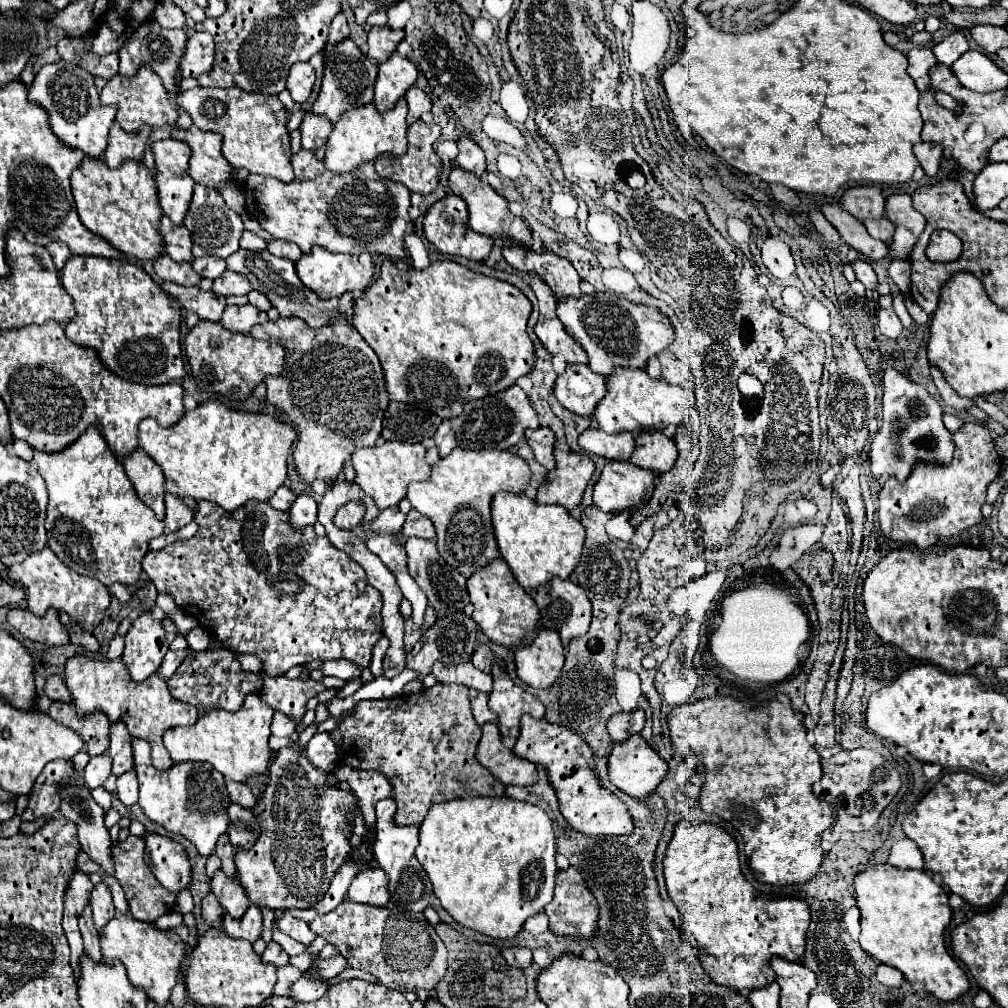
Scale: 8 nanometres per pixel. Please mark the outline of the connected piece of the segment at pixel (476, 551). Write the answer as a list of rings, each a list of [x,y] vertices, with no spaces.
[[[455,447],[447,457],[433,465],[427,481],[409,485],[407,499],[413,509],[433,521],[441,557],[461,575],[469,577],[491,559],[499,557],[491,525],[491,499],[499,491],[523,493],[529,487],[529,479],[529,465],[515,453],[503,449],[471,451]]]

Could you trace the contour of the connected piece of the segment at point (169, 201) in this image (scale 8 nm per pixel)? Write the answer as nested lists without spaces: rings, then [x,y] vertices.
[[[161,139],[153,143],[153,155],[157,165],[155,183],[159,205],[173,223],[183,223],[195,185],[187,173],[191,147],[177,139]]]

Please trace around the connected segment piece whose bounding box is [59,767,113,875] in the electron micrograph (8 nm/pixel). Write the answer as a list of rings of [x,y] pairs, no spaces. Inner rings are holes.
[[[71,767],[71,781],[67,785],[63,785],[63,789],[59,789],[59,797],[61,797],[59,811],[63,813],[63,817],[67,817],[69,821],[73,821],[77,825],[77,837],[79,837],[79,843],[81,843],[83,851],[95,863],[99,863],[107,873],[113,875],[113,861],[111,861],[111,855],[109,855],[111,837],[109,837],[109,831],[107,831],[105,823],[103,823],[103,813],[105,811],[91,797],[91,789],[87,789],[85,785],[75,785],[75,781],[77,781],[77,767]]]

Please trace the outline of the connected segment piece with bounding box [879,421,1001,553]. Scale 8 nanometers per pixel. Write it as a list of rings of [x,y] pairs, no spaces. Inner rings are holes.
[[[969,421],[957,433],[953,433],[953,441],[955,455],[951,465],[915,465],[905,483],[891,479],[883,485],[879,491],[879,525],[887,539],[917,547],[925,553],[941,545],[945,539],[983,521],[981,507],[985,503],[989,483],[1001,471],[1001,457],[995,451],[989,429],[977,421]]]

